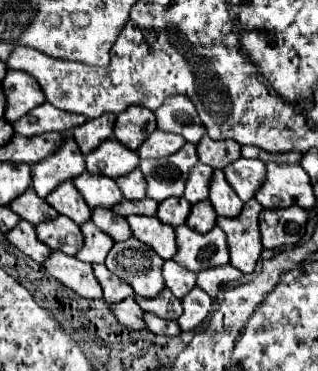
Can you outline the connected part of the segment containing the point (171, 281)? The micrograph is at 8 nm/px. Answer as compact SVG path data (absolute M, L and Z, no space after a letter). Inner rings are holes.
M165 261L163 279L165 285L171 289L171 293L179 299L183 299L195 287L195 273L177 265L175 261Z

